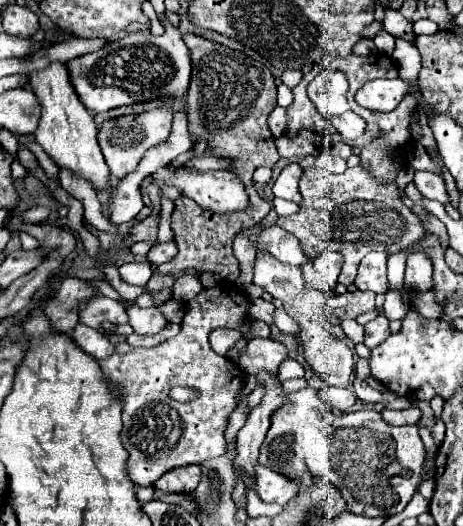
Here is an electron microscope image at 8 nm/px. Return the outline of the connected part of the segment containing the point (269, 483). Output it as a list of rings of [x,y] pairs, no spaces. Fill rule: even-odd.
[[[256,465],[256,493],[264,503],[286,505],[298,495],[298,483],[288,481],[288,477],[280,477],[280,473],[268,467]]]

